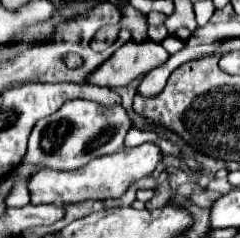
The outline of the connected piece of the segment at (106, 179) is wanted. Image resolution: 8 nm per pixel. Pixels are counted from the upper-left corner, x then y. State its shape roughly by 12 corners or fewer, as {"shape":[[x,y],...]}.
{"shape":[[157,143],[103,155],[73,171],[43,169],[31,203],[121,197],[163,161]]}

